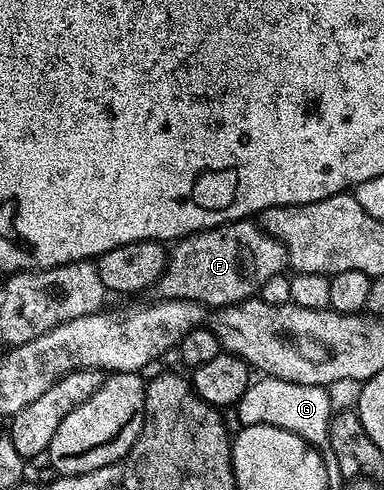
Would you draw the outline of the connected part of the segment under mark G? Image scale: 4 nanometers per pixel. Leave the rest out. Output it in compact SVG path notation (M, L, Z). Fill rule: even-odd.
M257 376L249 385L242 399L236 402L234 412L241 426L269 425L282 427L282 431L290 431L298 435L307 445L320 451L325 465L335 466L334 451L328 445L328 432L332 422L334 406L332 397L323 385L307 385L306 383L290 383L277 377Z

